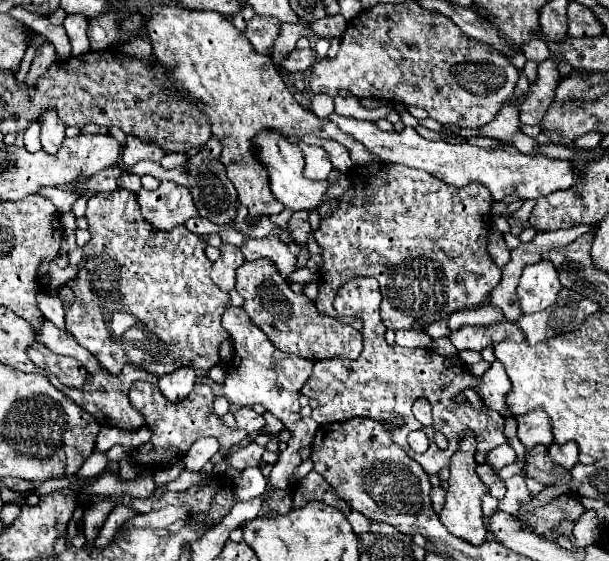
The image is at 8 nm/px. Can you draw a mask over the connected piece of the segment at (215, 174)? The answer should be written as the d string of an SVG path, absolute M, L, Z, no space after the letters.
M210 137L206 141L206 145L200 149L200 153L196 153L194 157L188 159L188 163L184 163L182 167L176 169L162 169L160 163L152 163L152 161L140 161L138 165L126 167L128 173L136 173L136 175L154 175L156 179L168 179L174 183L182 183L184 187L190 189L192 197L194 197L194 205L198 207L200 217L212 217L212 215L220 215L226 209L230 209L236 203L236 189L230 183L230 179L226 177L226 169L220 163L220 151L222 151L222 143L218 137Z

